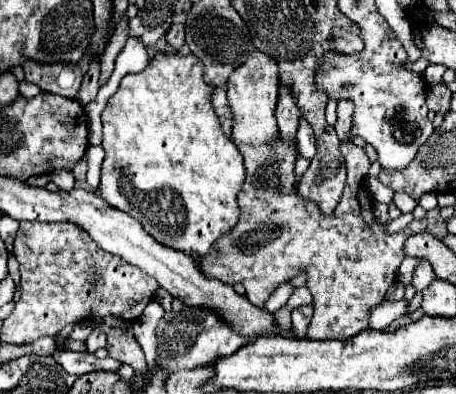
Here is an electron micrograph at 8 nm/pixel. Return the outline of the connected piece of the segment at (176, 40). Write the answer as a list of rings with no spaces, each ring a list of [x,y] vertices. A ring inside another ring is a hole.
[[[173,24],[165,38],[173,46],[173,50],[181,50],[181,46],[185,44],[185,28],[183,28],[183,24]]]

